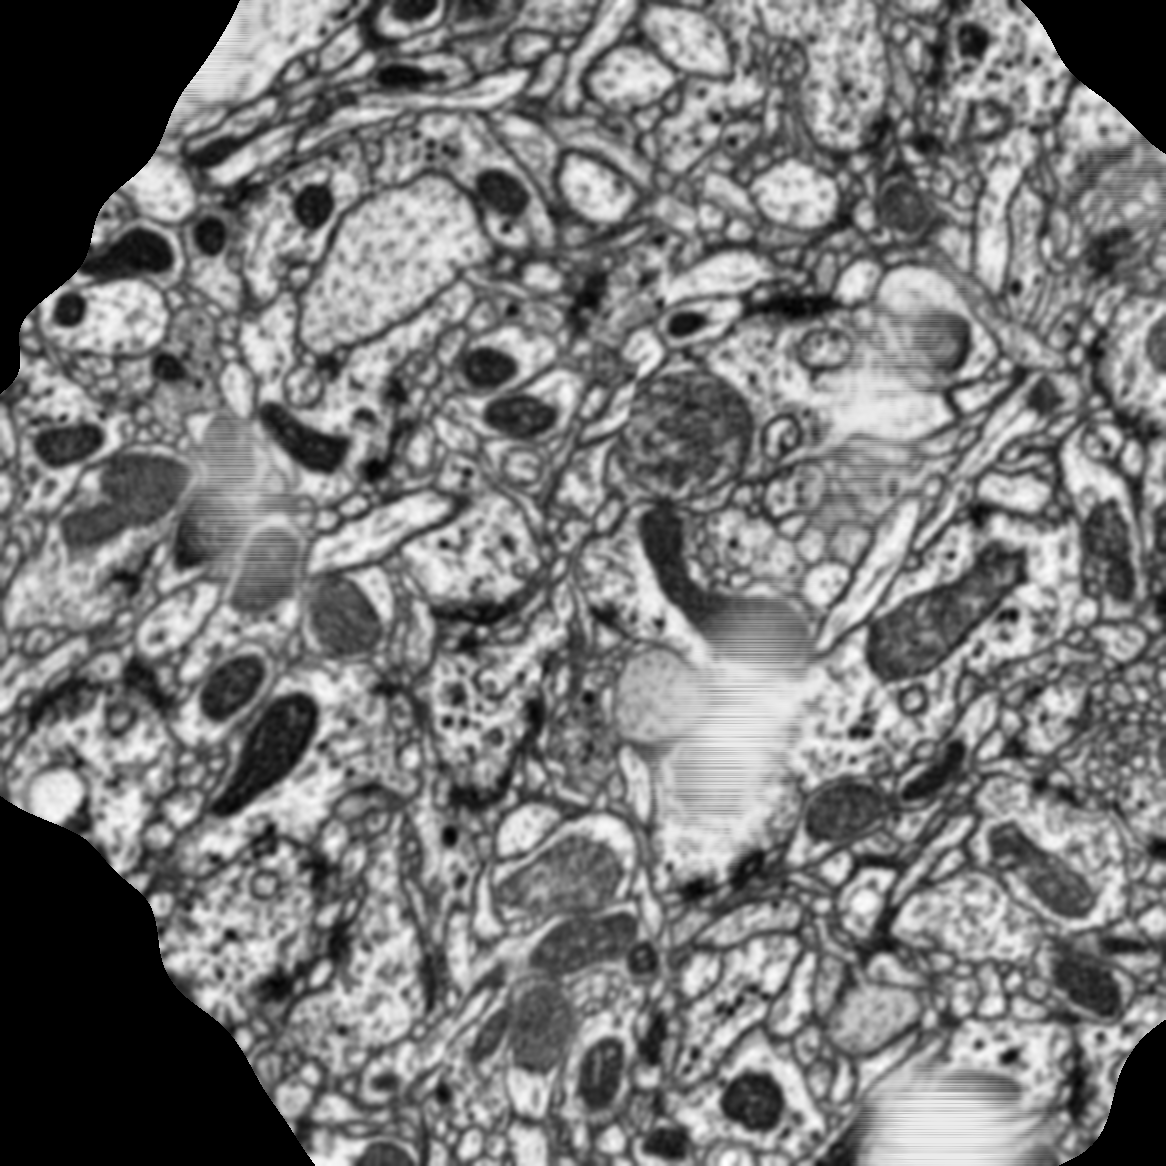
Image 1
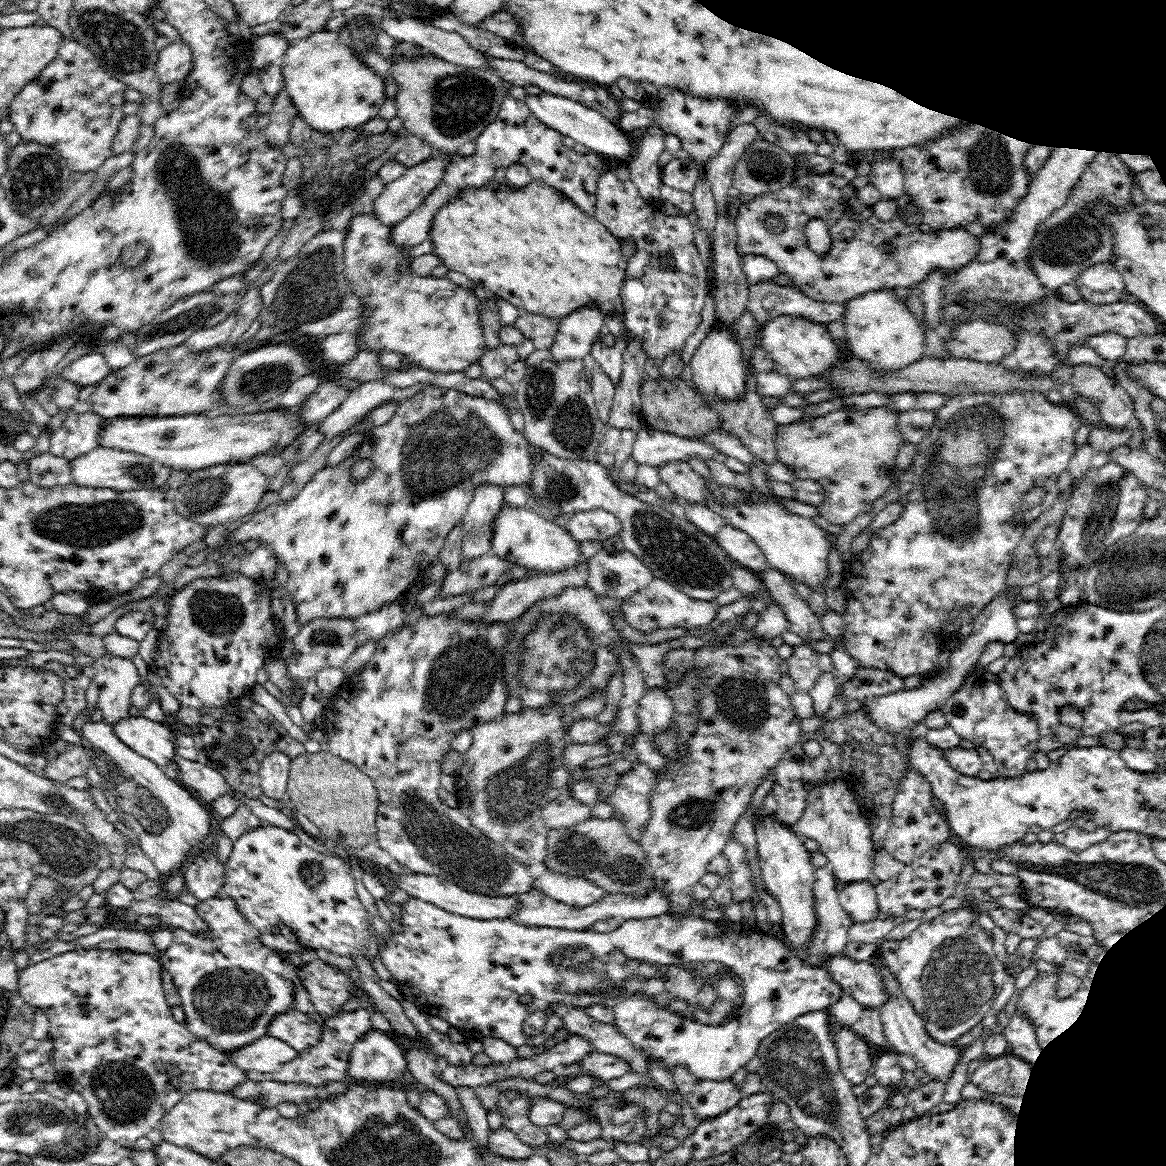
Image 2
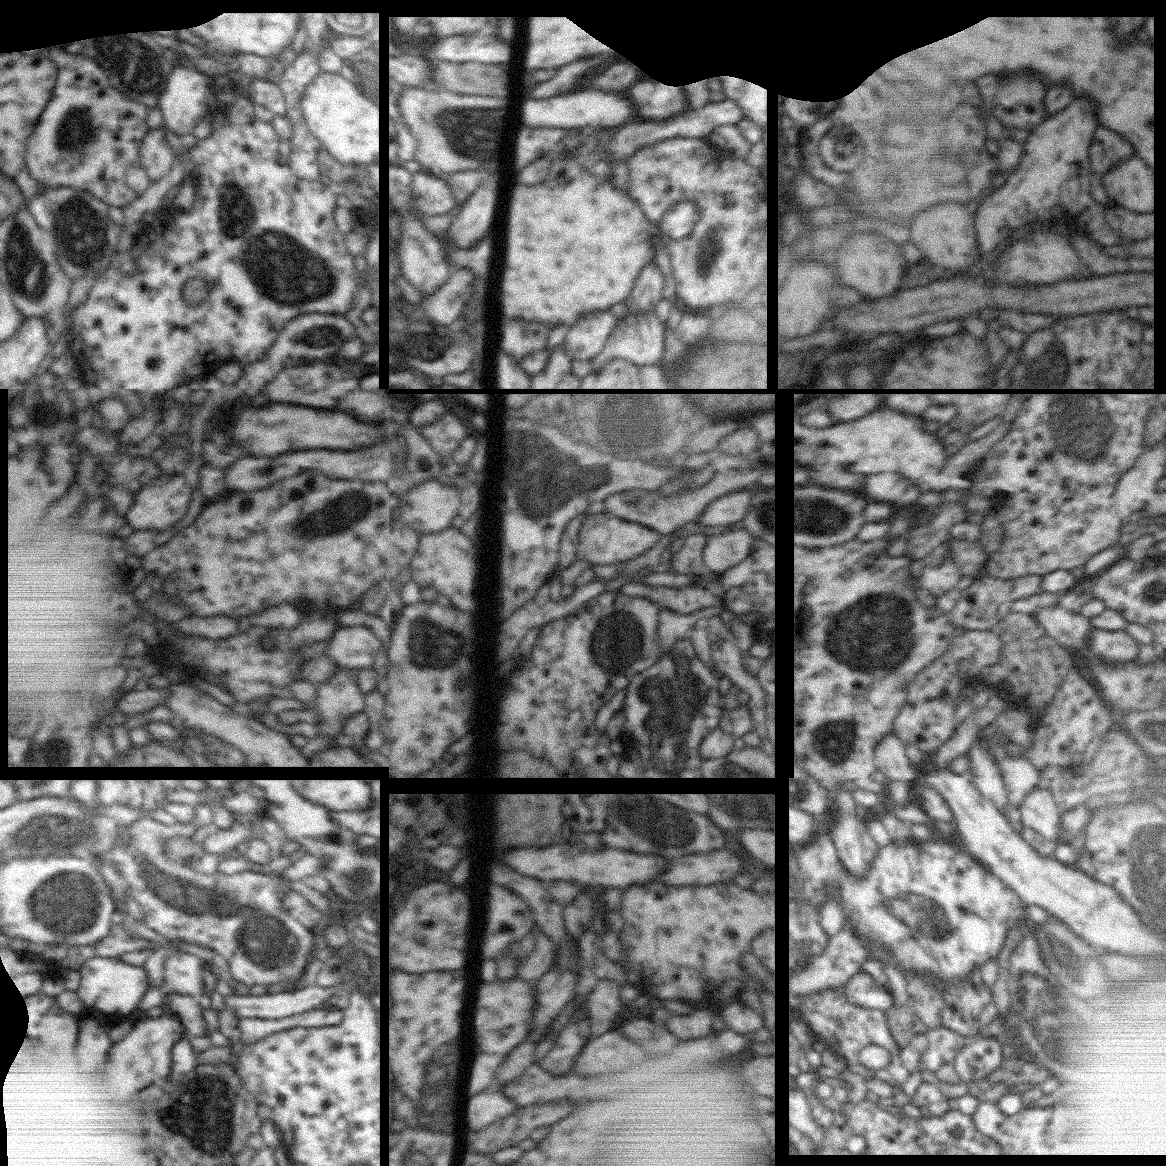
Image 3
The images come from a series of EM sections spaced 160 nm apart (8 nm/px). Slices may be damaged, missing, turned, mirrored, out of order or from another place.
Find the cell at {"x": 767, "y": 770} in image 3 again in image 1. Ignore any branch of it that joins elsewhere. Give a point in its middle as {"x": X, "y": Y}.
{"x": 850, "y": 542}

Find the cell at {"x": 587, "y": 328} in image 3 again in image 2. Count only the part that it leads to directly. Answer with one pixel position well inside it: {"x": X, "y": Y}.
{"x": 541, "y": 333}

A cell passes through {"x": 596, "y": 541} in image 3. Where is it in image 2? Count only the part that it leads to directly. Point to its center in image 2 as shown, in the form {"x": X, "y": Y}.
{"x": 521, "y": 535}

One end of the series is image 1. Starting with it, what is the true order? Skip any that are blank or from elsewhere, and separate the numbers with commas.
1, 2, 3

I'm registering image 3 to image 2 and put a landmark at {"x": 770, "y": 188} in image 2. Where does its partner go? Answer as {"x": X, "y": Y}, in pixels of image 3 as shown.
{"x": 836, "y": 118}

